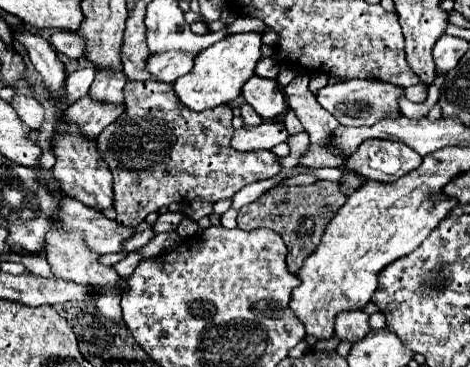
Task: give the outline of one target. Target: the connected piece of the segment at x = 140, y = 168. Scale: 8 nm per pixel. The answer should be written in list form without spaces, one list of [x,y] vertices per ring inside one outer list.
[[[127,81],[125,89],[125,111],[113,121],[107,129],[103,129],[97,137],[97,151],[109,165],[113,173],[113,193],[115,193],[115,211],[117,221],[123,227],[137,227],[145,217],[153,211],[159,211],[165,205],[187,205],[195,199],[203,199],[215,203],[219,199],[231,199],[243,185],[269,179],[277,175],[283,167],[279,157],[271,151],[247,151],[241,153],[231,147],[233,137],[233,111],[229,105],[215,107],[211,111],[187,111],[175,99],[169,83],[159,81]]]

